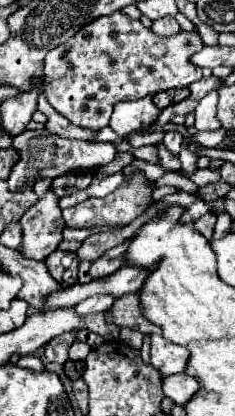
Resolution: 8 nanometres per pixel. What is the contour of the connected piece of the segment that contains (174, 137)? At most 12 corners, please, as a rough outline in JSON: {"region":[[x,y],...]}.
{"region":[[176,130],[164,134],[164,144],[178,156],[182,134]]}

